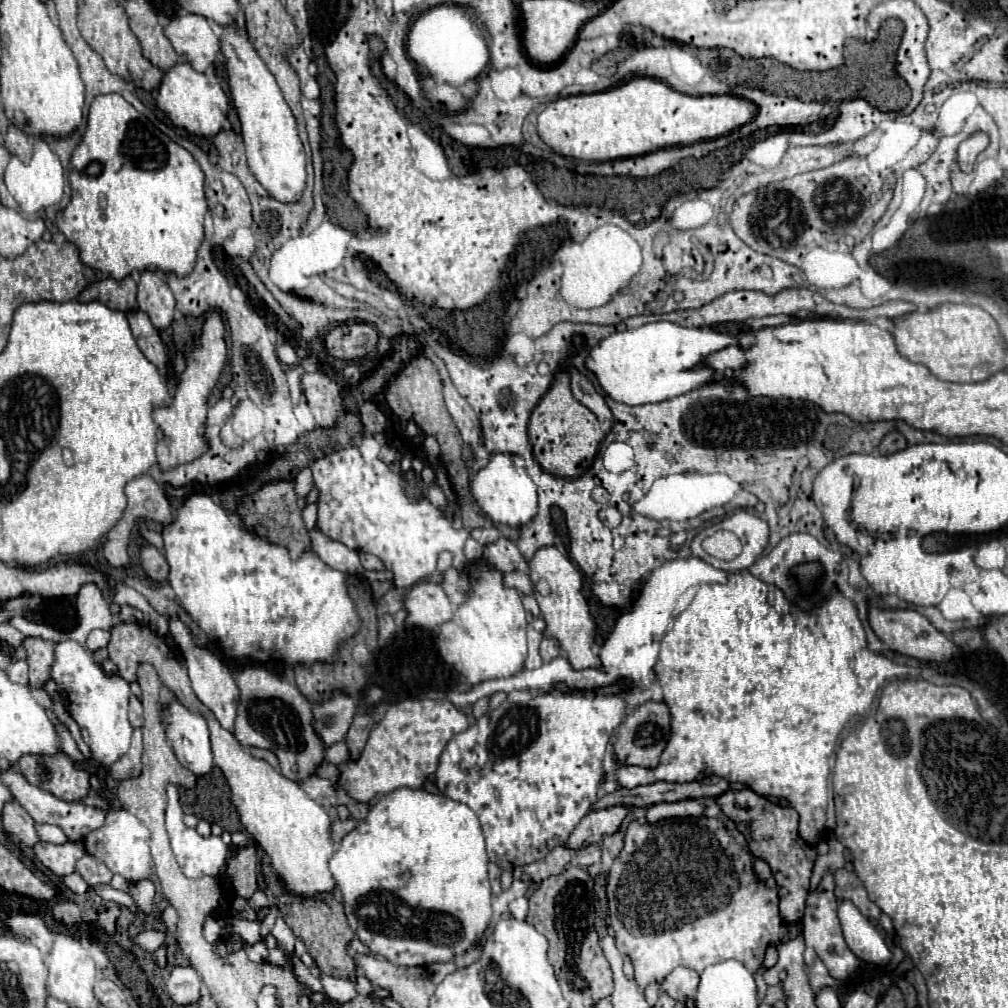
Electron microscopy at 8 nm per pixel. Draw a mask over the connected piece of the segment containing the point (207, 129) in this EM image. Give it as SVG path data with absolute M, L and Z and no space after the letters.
M176 62L164 72L158 86L156 104L176 126L206 138L212 138L220 132L228 112L228 96L224 94L218 77L215 74L196 72L188 62Z

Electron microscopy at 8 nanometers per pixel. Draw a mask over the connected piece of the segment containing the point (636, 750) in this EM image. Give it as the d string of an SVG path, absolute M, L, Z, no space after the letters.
M644 702L632 714L626 716L622 726L616 730L614 752L622 764L634 764L642 768L656 768L660 764L660 754L664 752L670 738L670 710L666 702Z

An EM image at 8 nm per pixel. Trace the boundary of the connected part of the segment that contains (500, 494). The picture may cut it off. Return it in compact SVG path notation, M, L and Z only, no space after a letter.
M492 454L490 462L476 472L472 478L472 496L476 498L478 506L498 524L518 526L526 524L536 514L536 486L522 464L514 460L514 456L504 454Z

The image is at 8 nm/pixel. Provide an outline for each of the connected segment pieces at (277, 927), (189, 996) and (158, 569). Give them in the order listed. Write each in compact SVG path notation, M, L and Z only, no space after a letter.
M282 916L276 918L276 924L274 924L274 928L272 928L272 934L274 934L288 950L294 950L294 934L292 934L292 930L286 926L286 922L284 922Z
M178 966L172 970L166 988L176 1004L192 1004L200 998L202 978L192 966Z
M144 546L142 548L140 564L142 564L144 572L154 582L166 582L166 578L168 578L168 564L166 564L162 552L158 552L154 546Z

